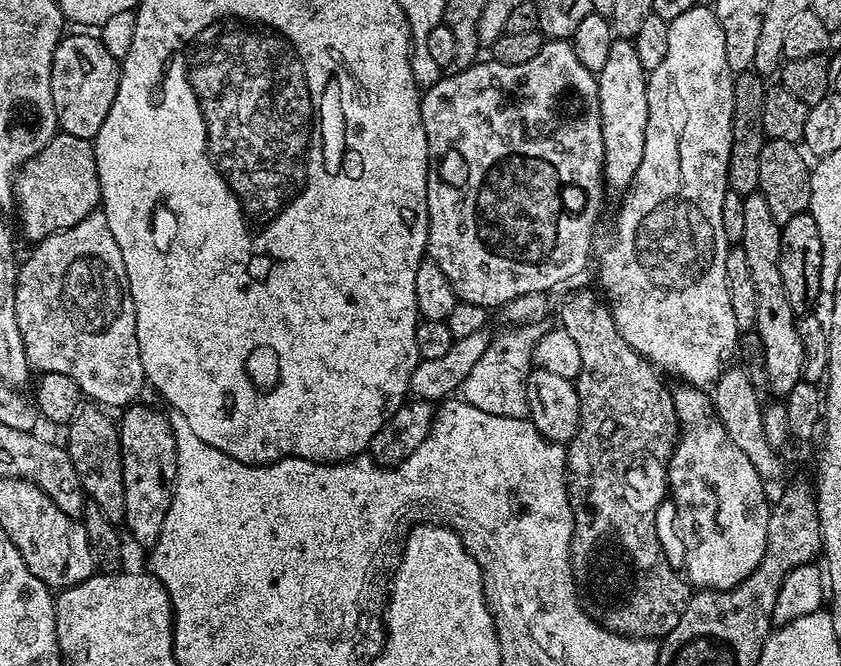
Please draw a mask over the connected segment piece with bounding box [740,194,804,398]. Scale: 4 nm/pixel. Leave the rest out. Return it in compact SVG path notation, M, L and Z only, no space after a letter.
M753 194L744 197L742 206L743 225L740 244L746 254L746 262L750 266L750 278L754 282L756 295L755 331L762 338L764 351L764 380L773 392L773 397L782 398L794 390L794 386L804 374L804 351L802 338L798 334L797 313L790 310L790 302L786 298L786 290L782 286L780 273L780 230L781 225L774 222L774 214L766 206L764 196Z

